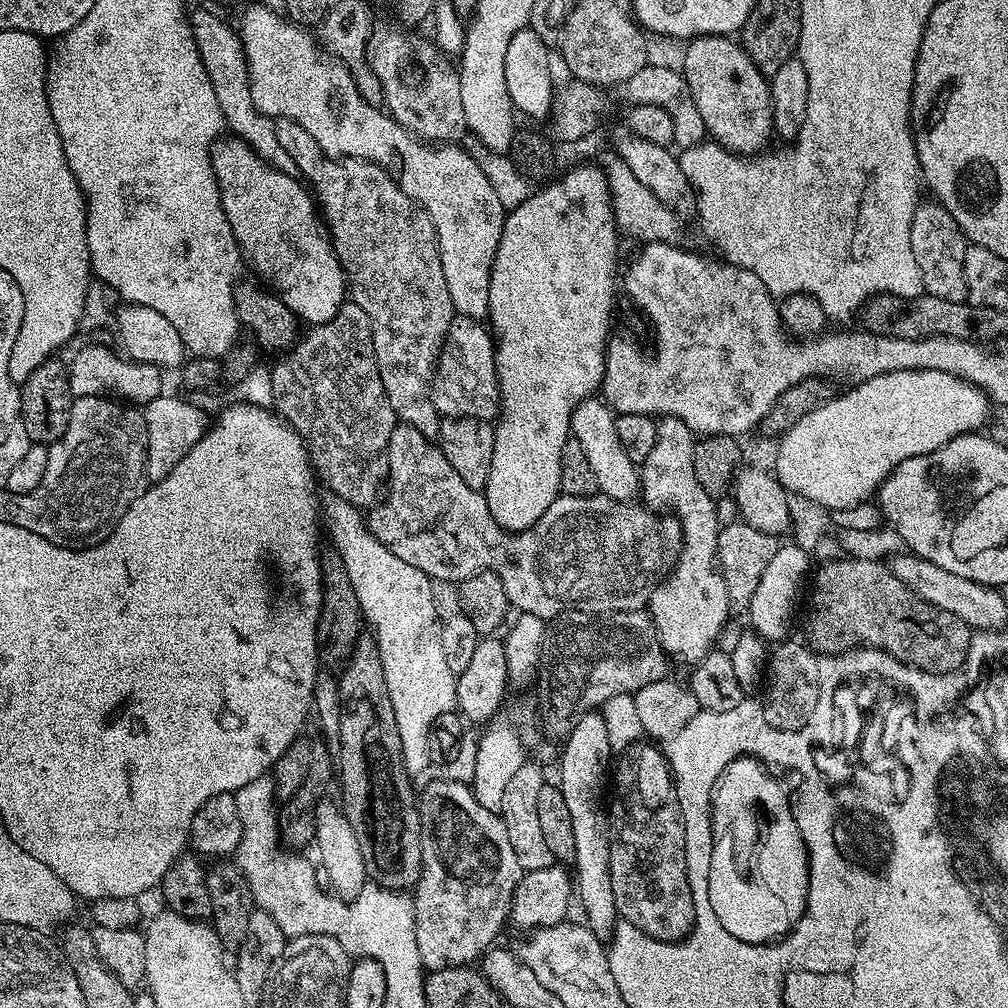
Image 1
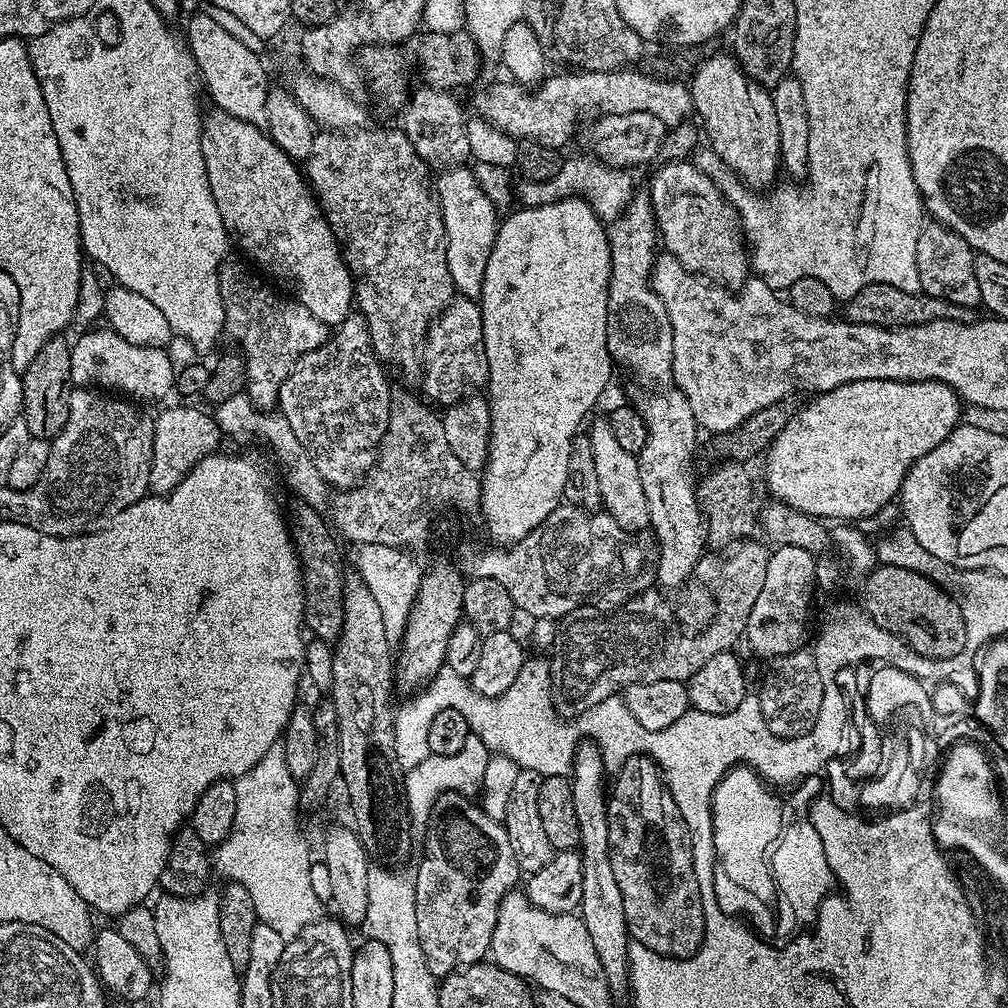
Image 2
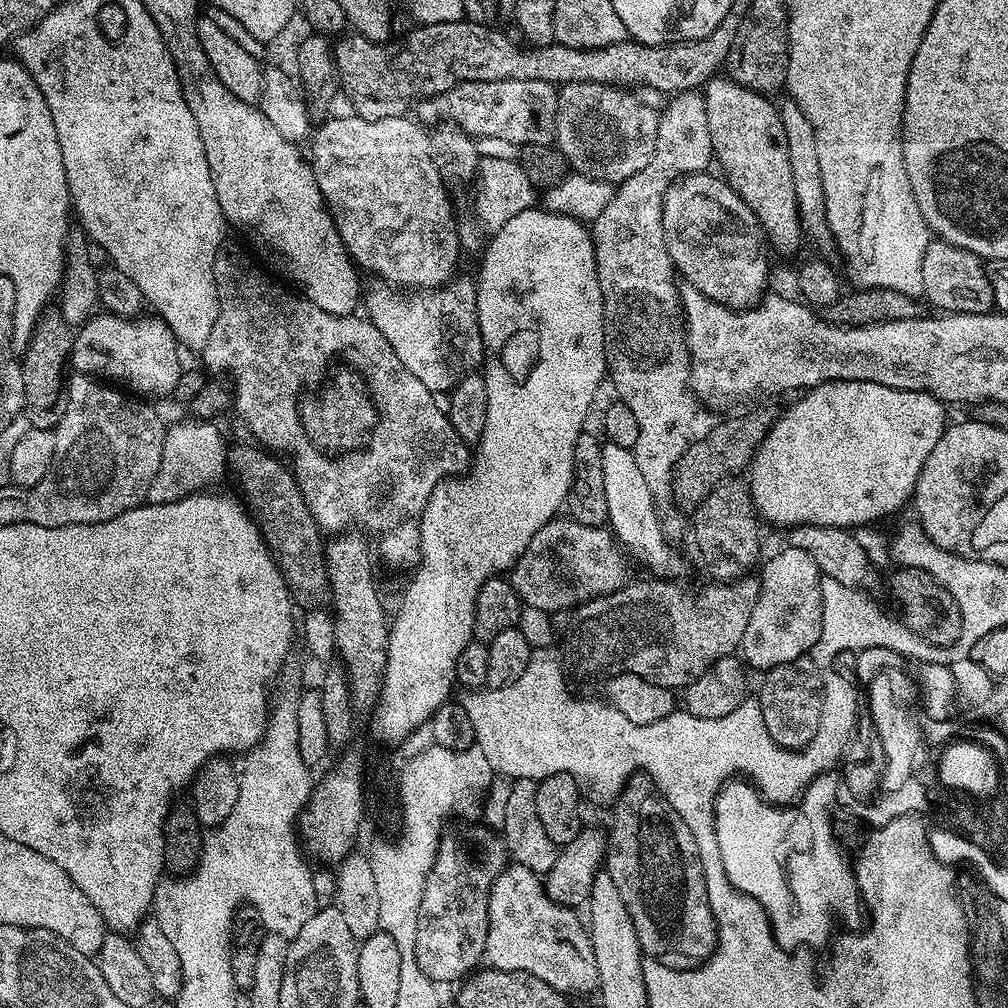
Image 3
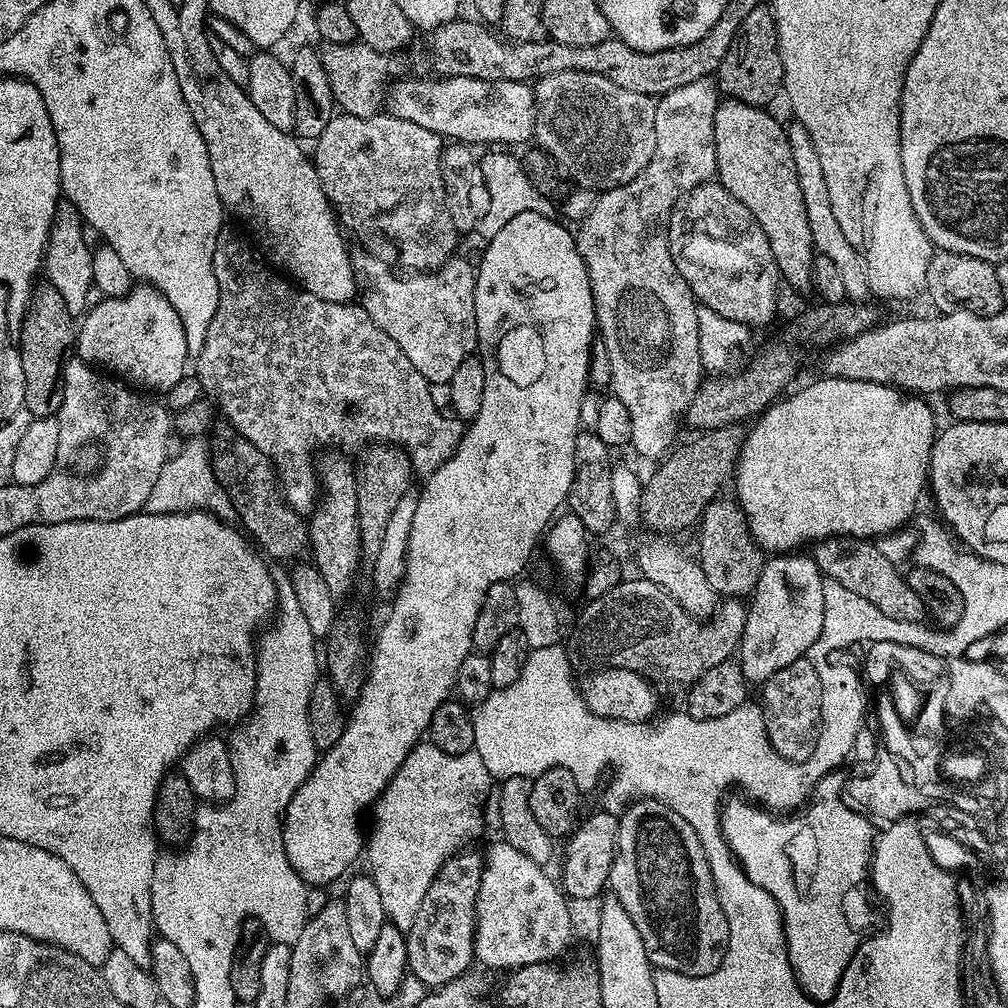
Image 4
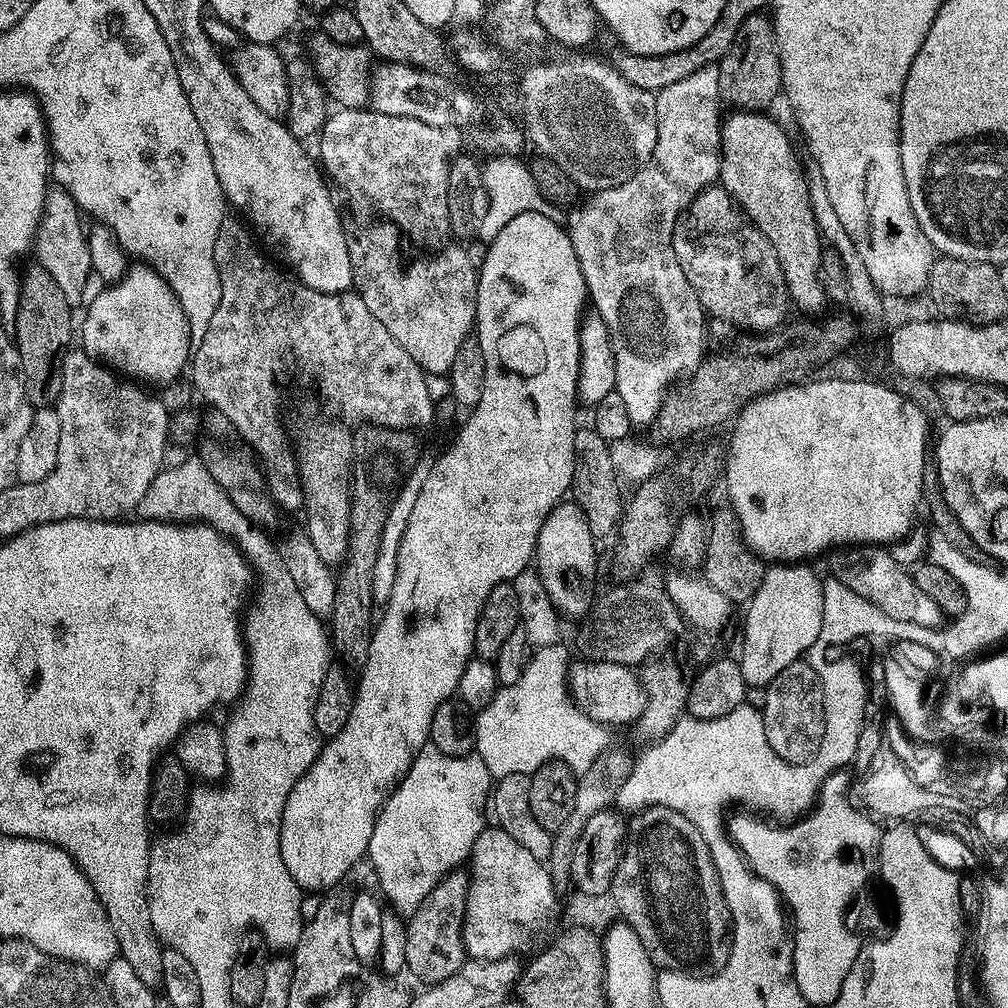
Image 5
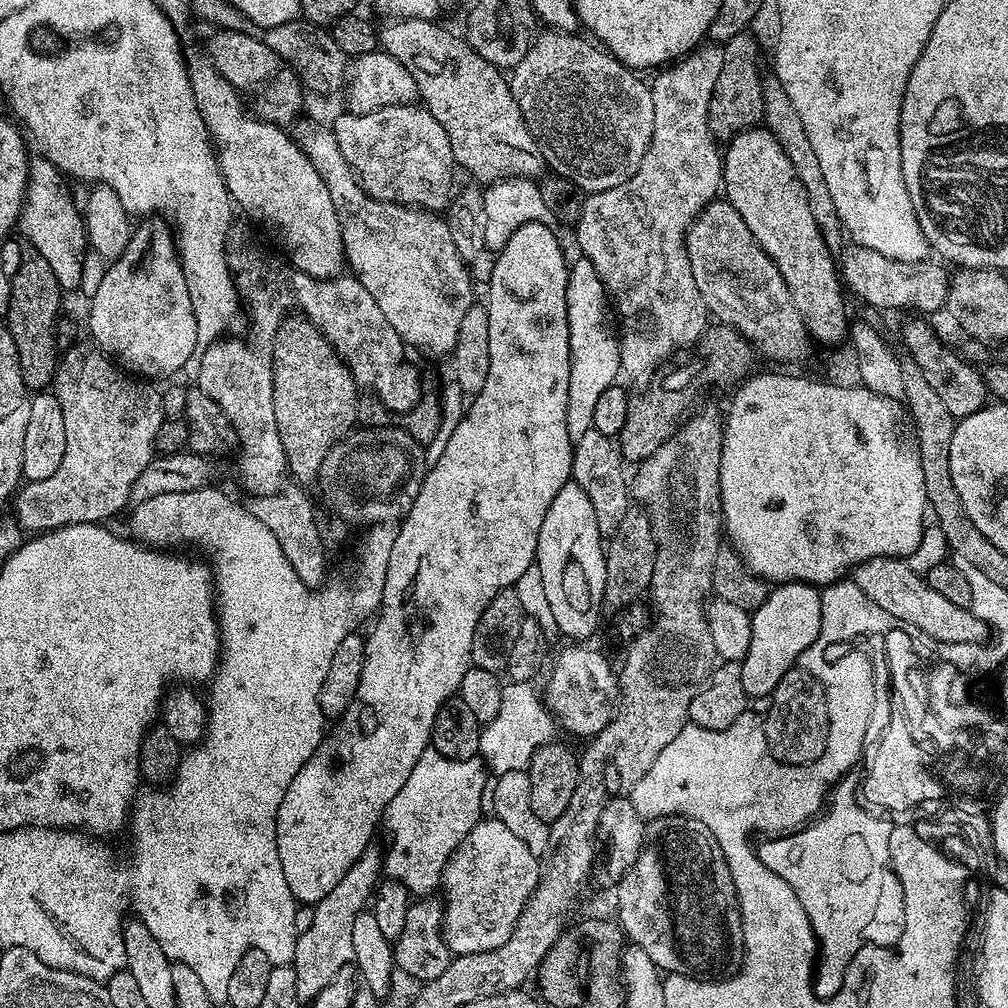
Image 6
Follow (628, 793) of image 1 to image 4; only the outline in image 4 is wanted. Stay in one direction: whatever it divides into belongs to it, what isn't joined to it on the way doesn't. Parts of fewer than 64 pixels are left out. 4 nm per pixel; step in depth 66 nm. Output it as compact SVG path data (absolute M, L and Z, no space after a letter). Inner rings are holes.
M640 798L625 808L628 809L618 816L620 833L616 839L616 857L608 875L611 895L616 896L638 928L654 969L674 970L683 976L705 976L718 970L728 949L728 923L722 902L718 902L706 850L702 850L694 826L658 800Z

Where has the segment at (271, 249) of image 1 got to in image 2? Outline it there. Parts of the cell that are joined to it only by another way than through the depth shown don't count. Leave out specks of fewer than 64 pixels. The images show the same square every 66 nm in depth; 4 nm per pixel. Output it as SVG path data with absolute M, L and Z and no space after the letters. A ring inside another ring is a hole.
M212 110L209 116L207 113L202 123L201 148L206 177L229 237L261 273L269 272L274 279L292 284L291 295L302 306L306 306L310 314L314 314L325 325L340 324L346 310L354 307L354 281L348 271L348 263L340 252L340 243L332 233L332 227L324 217L301 165L290 159L263 127L219 110Z

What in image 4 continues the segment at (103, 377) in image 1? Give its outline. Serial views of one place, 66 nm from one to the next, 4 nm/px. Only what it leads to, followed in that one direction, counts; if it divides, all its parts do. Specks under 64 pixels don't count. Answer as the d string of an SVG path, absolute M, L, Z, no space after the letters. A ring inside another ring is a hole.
M145 282L137 283L123 296L97 301L83 313L84 321L78 324L74 348L80 351L77 352L79 359L133 385L145 384L160 394L167 394L170 386L186 375L184 367L190 364L186 334L178 311L159 289Z

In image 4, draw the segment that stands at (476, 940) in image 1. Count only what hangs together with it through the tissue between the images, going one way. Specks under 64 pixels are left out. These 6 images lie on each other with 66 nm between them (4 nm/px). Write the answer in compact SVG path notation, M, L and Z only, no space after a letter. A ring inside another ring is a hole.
M461 850L444 863L430 890L426 890L422 906L418 906L414 926L406 934L407 971L432 990L463 976L474 964L476 899L484 857L479 851L468 851L472 850Z

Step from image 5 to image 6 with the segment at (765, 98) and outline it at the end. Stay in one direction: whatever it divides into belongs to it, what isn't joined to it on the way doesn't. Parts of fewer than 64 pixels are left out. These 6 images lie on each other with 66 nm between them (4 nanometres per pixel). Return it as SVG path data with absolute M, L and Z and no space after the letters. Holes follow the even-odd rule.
M745 30L734 34L734 38L723 45L722 74L718 74L718 82L714 82L708 111L708 125L720 142L731 140L745 128L759 125L764 118L764 82L760 64L756 61L760 56L760 44L750 33Z

